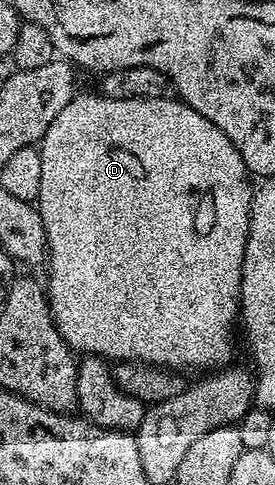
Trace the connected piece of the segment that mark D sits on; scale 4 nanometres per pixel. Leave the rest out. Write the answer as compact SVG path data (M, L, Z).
M80 94L68 103L66 110L62 110L58 118L54 118L38 147L42 158L42 190L38 207L46 245L48 305L57 330L73 353L99 356L105 361L112 360L111 362L141 360L144 364L157 364L160 368L173 370L220 370L231 365L232 320L234 324L234 318L240 315L242 262L246 254L254 195L254 184L251 184L253 181L248 167L242 162L242 154L238 154L234 142L230 142L230 138L226 138L226 134L222 134L222 130L218 130L218 126L214 126L210 118L202 118L198 110L179 98L115 100L99 94Z

